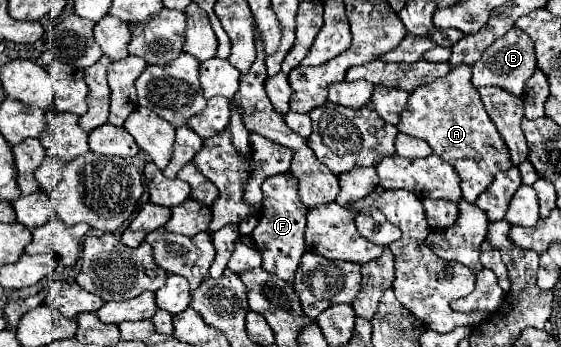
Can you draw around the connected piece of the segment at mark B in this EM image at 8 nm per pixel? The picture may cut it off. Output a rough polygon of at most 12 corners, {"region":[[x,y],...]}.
{"region":[[512,27],[472,67],[472,83],[522,95],[532,39]]}

